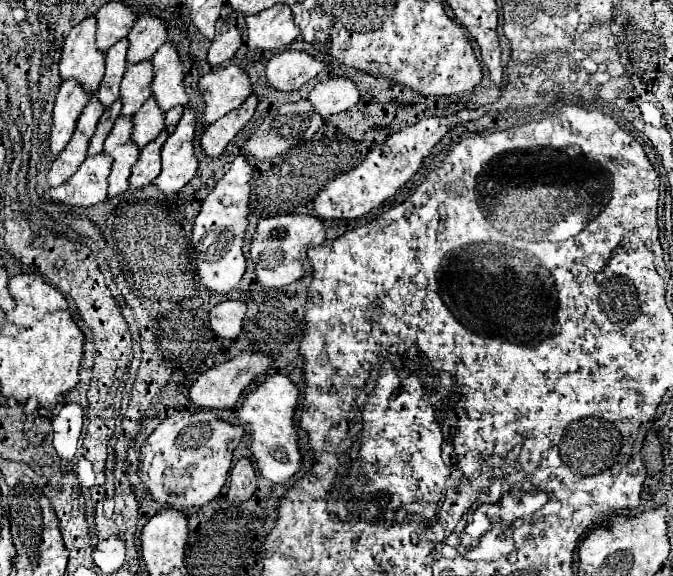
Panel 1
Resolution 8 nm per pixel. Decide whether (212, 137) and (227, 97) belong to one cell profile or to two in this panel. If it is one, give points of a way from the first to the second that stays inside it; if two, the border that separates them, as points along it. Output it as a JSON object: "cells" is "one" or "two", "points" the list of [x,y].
{"cells":"two","points":[[206,127],[214,123],[214,121],[220,119],[220,117],[226,115],[226,113],[229,113],[230,111],[237,109],[251,94]]}

